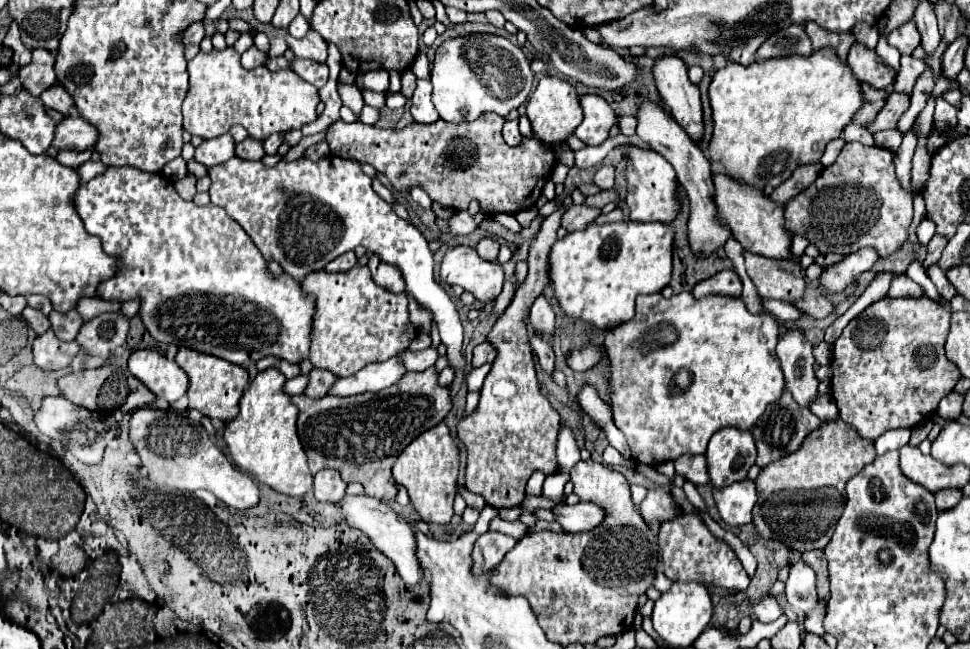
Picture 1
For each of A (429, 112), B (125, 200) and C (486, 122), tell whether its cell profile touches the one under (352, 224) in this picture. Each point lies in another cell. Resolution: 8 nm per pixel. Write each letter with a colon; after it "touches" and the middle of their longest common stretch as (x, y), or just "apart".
A: apart
B: touches (243, 229)
C: touches (341, 157)

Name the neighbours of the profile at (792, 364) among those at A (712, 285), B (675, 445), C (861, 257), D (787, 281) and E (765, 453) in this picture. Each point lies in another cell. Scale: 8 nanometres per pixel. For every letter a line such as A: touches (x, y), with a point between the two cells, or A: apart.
A: apart
B: touches (779, 364)
C: apart
D: apart
E: touches (794, 399)

